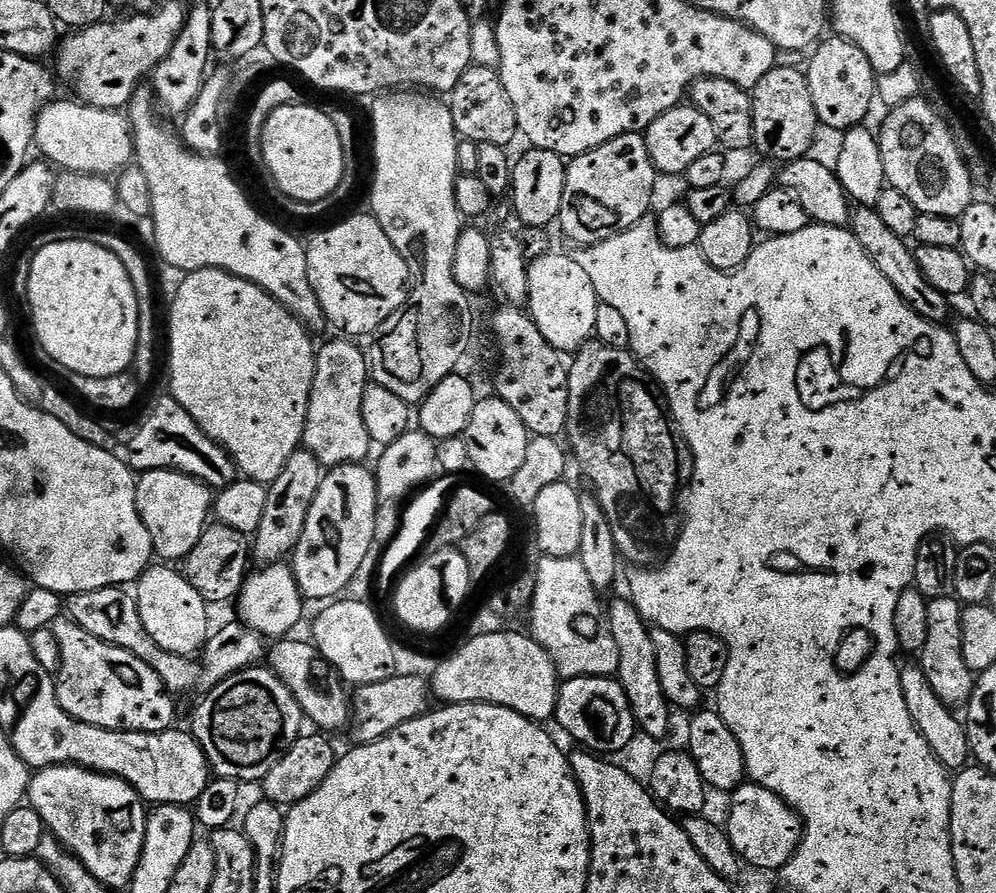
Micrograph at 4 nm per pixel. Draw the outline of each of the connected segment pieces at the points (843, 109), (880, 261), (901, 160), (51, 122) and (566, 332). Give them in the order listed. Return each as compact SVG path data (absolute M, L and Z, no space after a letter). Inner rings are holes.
M833 35L832 40L824 38L815 45L812 61L806 67L810 98L814 98L814 110L825 129L833 128L837 134L848 129L859 128L872 112L872 103L877 103L877 77L870 58L854 42L843 36Z
M857 207L852 213L850 230L854 238L858 238L862 250L866 250L866 254L874 262L874 266L878 266L882 274L886 274L886 278L899 290L904 301L922 318L943 325L944 319L948 316L949 297L941 294L934 286L930 286L930 282L918 266L915 251L911 247L908 249L909 241L903 236L894 234L894 230L890 230L886 222L878 218L875 207Z
M924 98L908 100L905 104L898 105L887 113L884 125L878 129L878 139L881 148L882 163L885 167L885 178L891 187L896 188L910 202L914 202L917 213L925 216L950 216L959 218L963 216L974 203L974 185L968 173L968 163L964 160L955 138L952 136L952 129L949 121L935 112L933 105Z
M53 99L36 115L35 147L49 165L65 172L112 178L134 160L132 126L127 115L110 108L95 108L83 102Z
M568 254L540 256L528 266L530 294L526 305L532 320L538 326L542 338L550 342L561 354L575 354L594 336L594 317L601 304L590 282L590 274L582 270Z

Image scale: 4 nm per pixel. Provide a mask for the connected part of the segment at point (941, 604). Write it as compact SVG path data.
M955 596L928 601L926 646L918 653L918 663L923 668L926 678L930 678L934 694L938 694L938 698L942 698L942 702L949 706L967 705L974 687L974 673L966 666L966 658L962 654L963 613L964 608Z

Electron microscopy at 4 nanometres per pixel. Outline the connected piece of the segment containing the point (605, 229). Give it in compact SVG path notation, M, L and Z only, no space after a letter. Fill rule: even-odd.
M641 133L622 134L586 154L571 157L567 170L558 225L573 245L600 244L632 230L649 215L658 173Z

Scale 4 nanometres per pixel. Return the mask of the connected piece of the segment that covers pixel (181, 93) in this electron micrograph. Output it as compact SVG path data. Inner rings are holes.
M196 4L187 13L184 29L178 34L170 54L154 69L150 77L150 87L154 100L161 109L172 116L183 117L198 98L206 77L209 75L208 59L213 59L212 51L212 10L213 5Z

